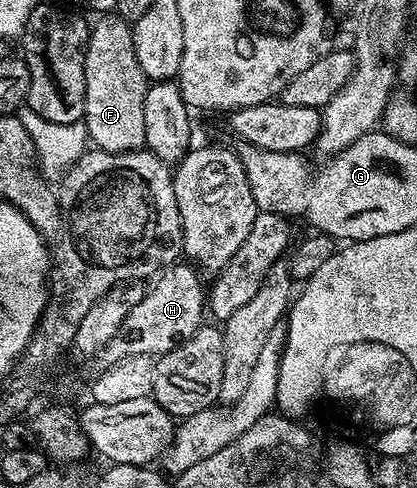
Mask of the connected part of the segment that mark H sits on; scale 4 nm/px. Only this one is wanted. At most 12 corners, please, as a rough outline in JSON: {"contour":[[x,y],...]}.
{"contour":[[167,265],[103,363],[161,356],[204,325],[193,265]]}

